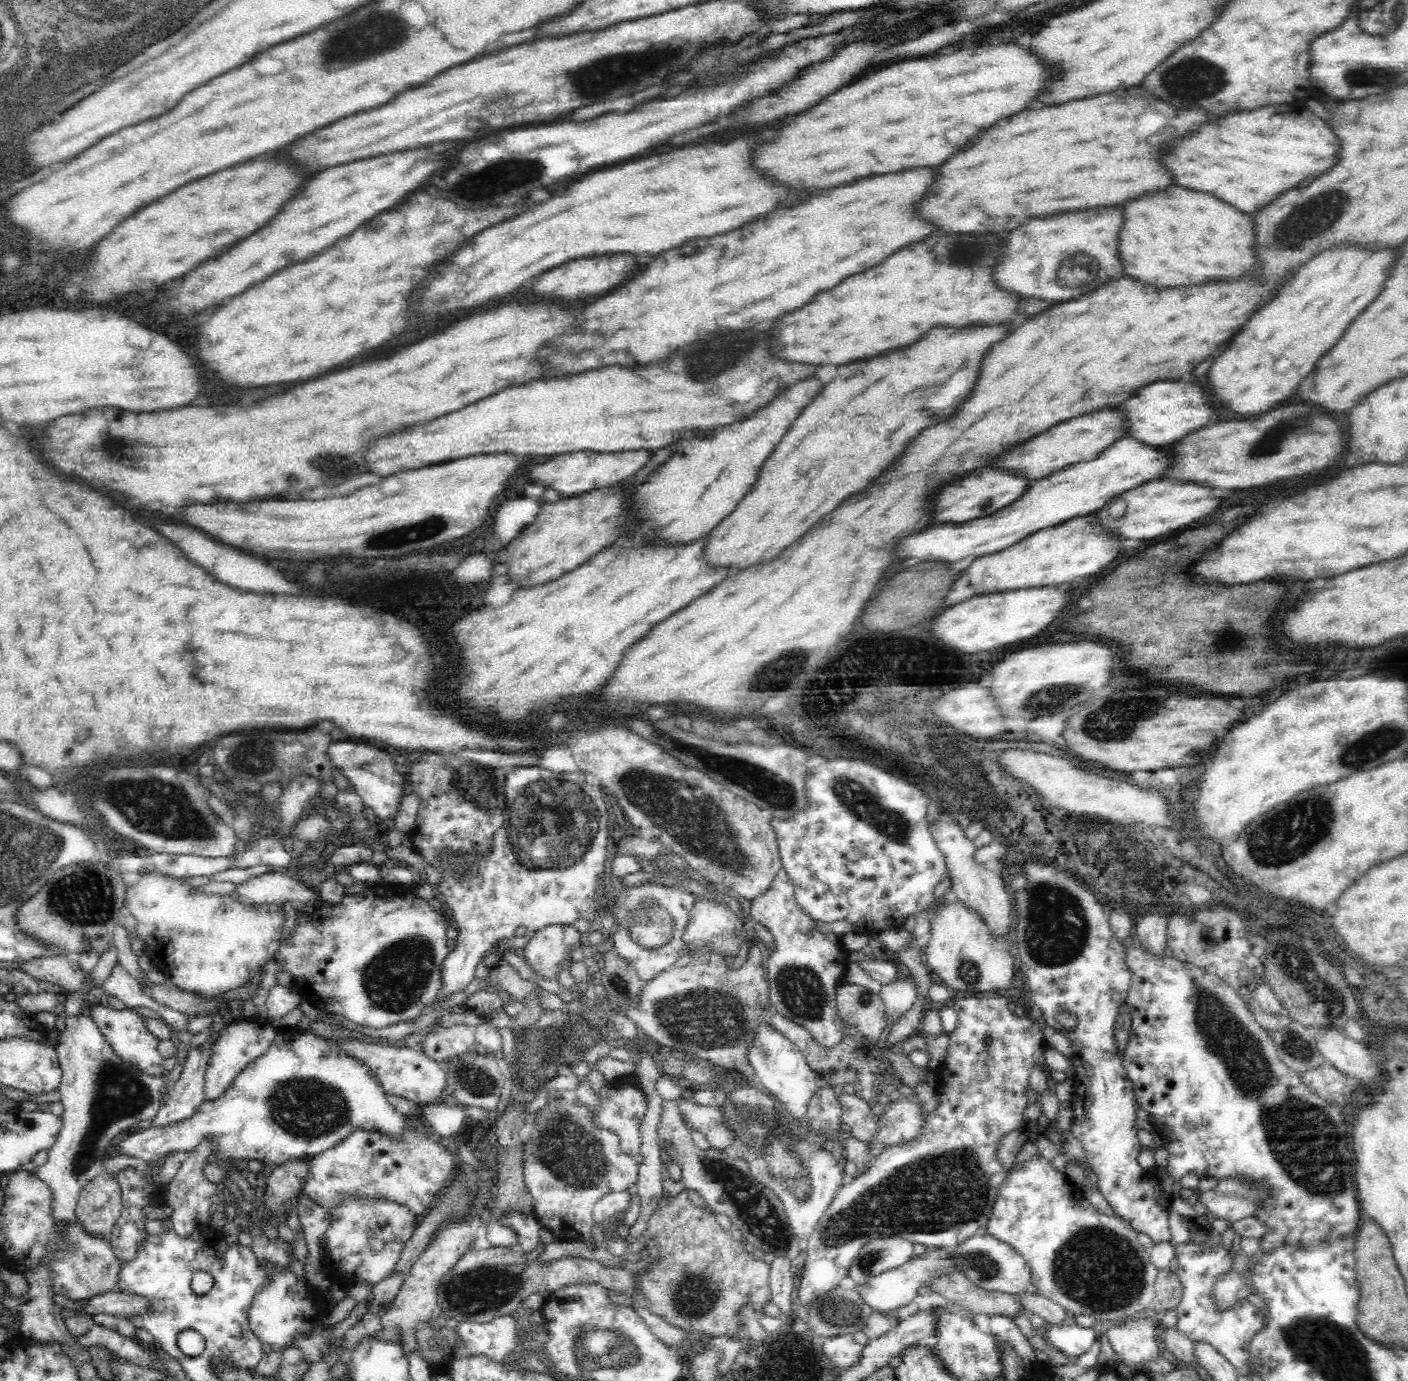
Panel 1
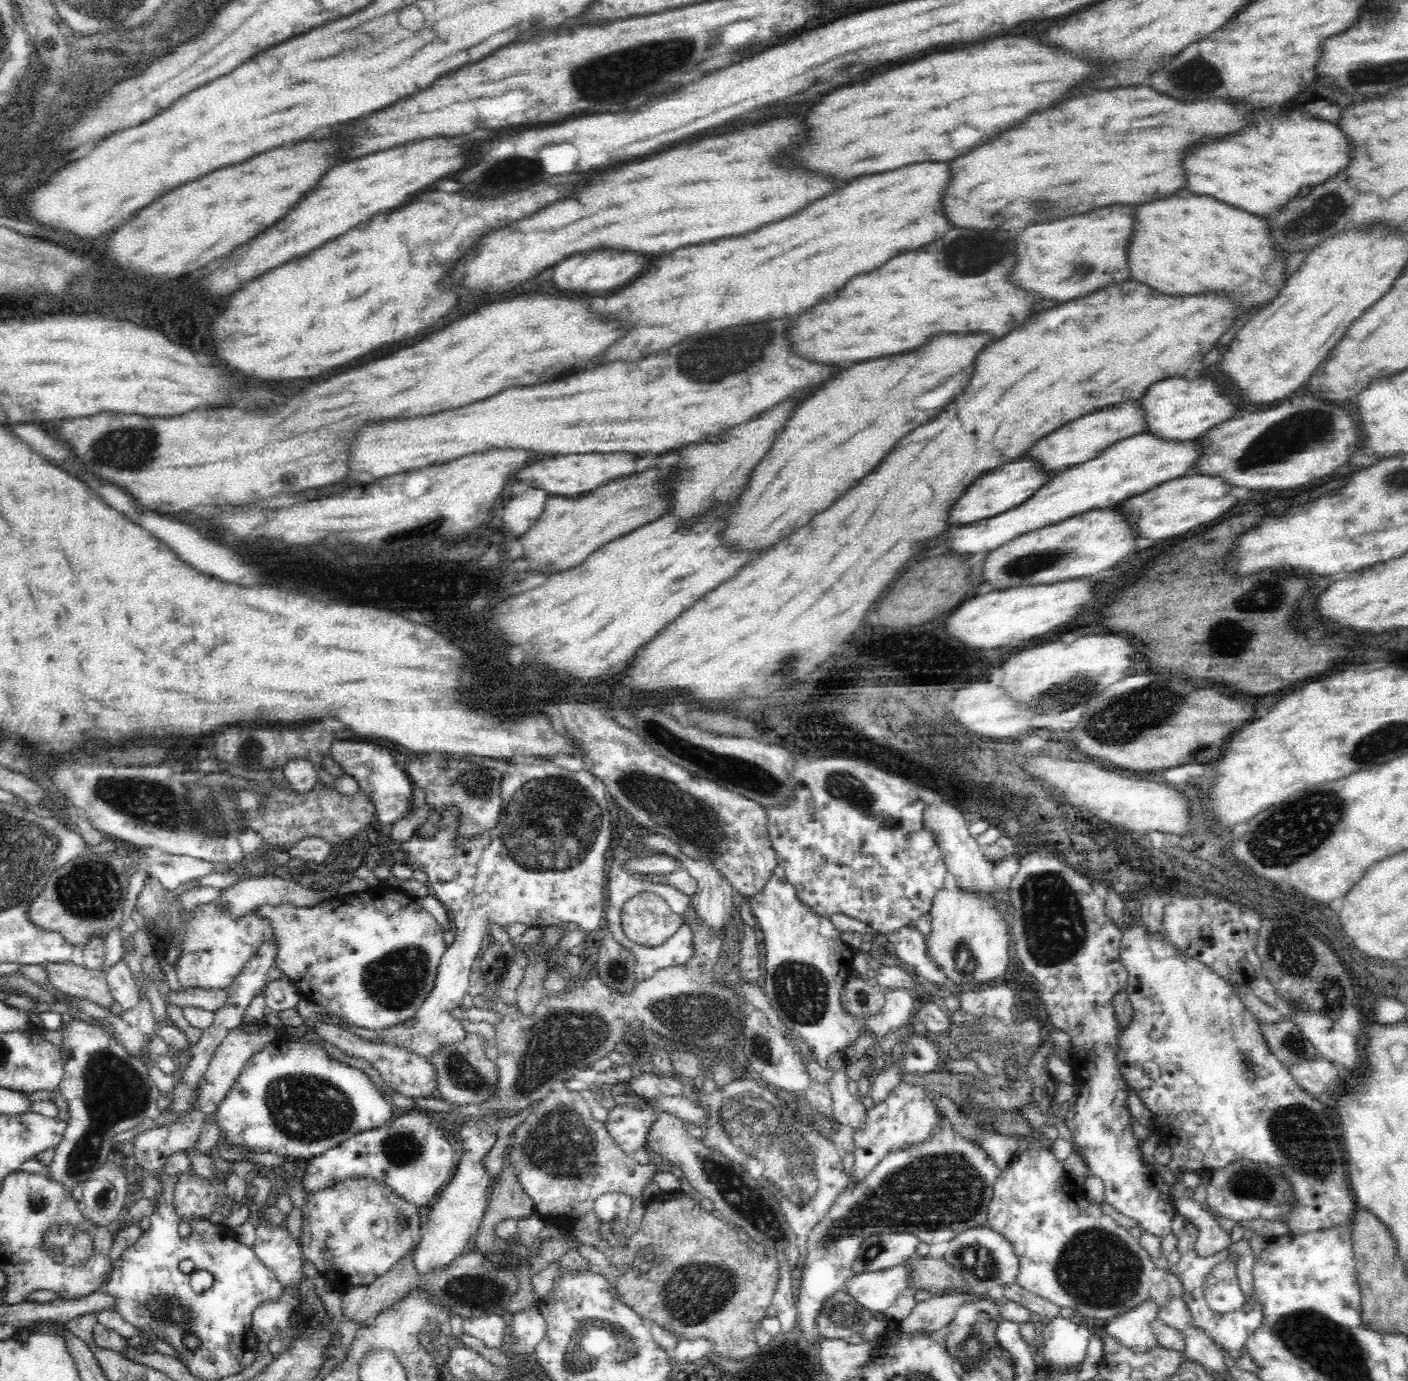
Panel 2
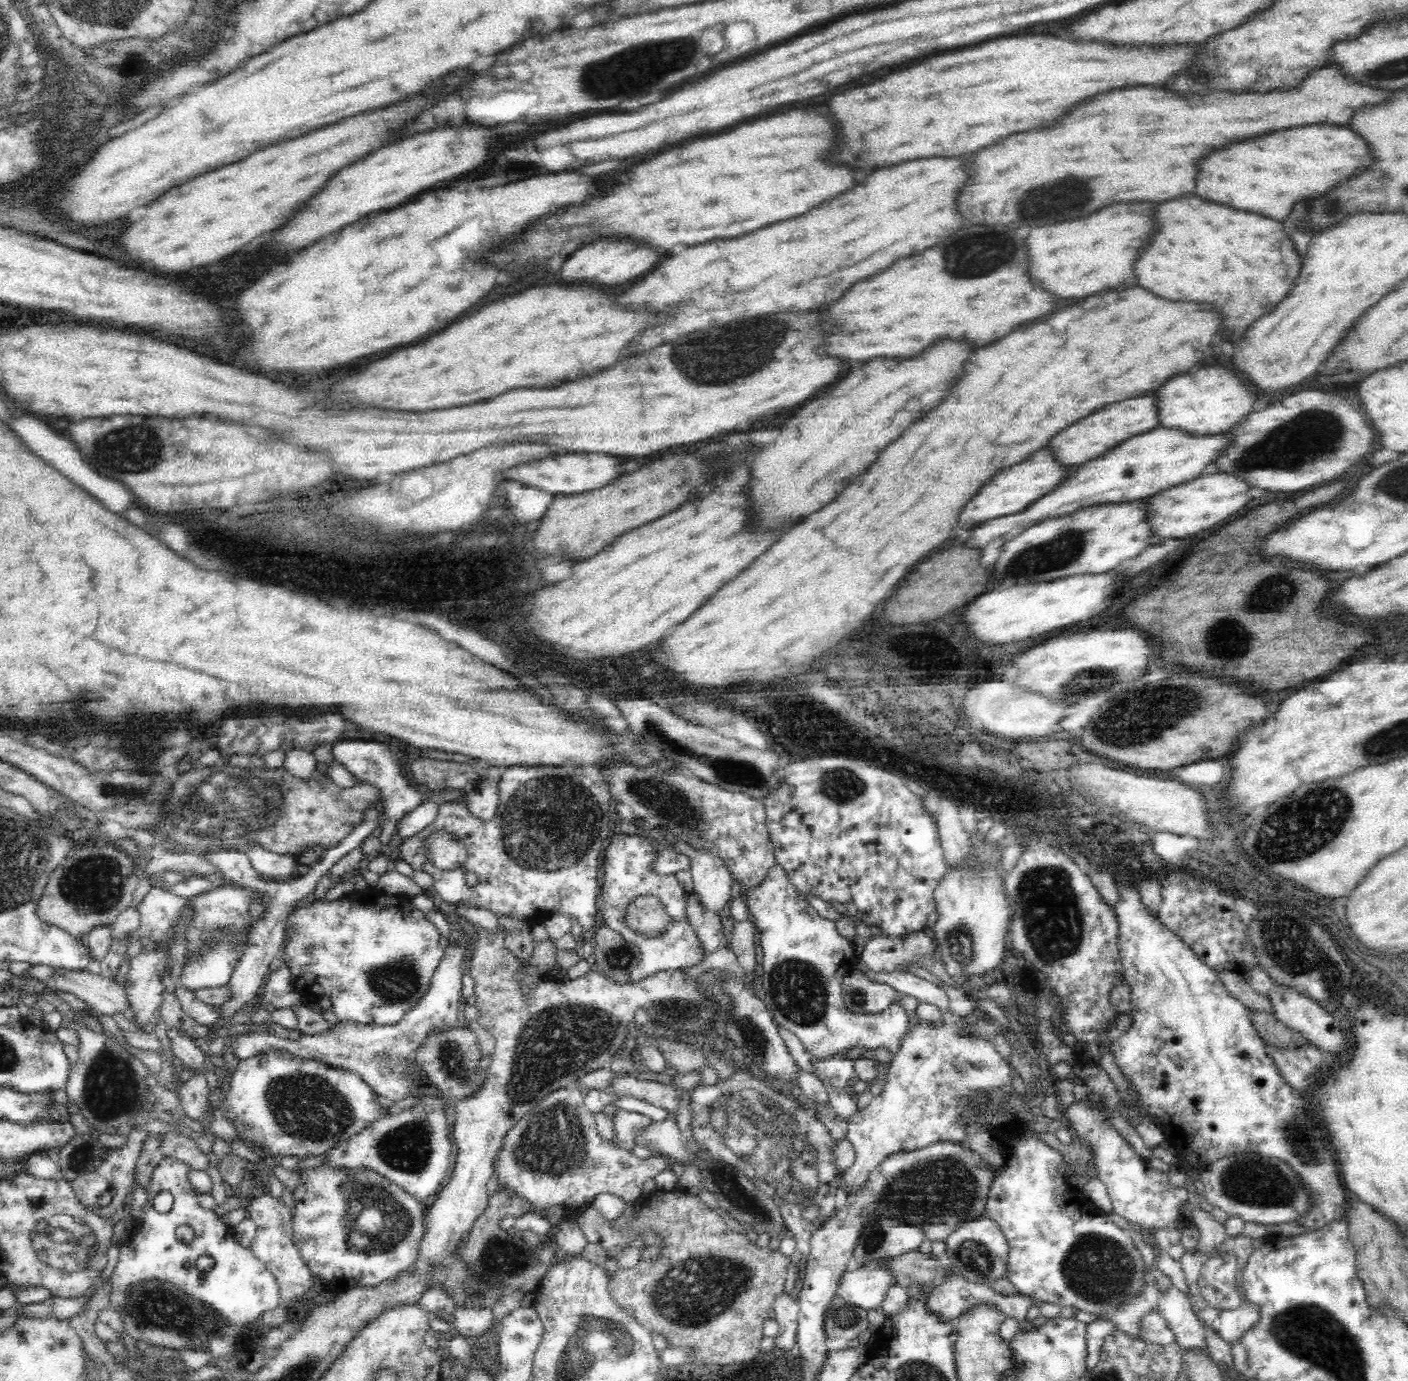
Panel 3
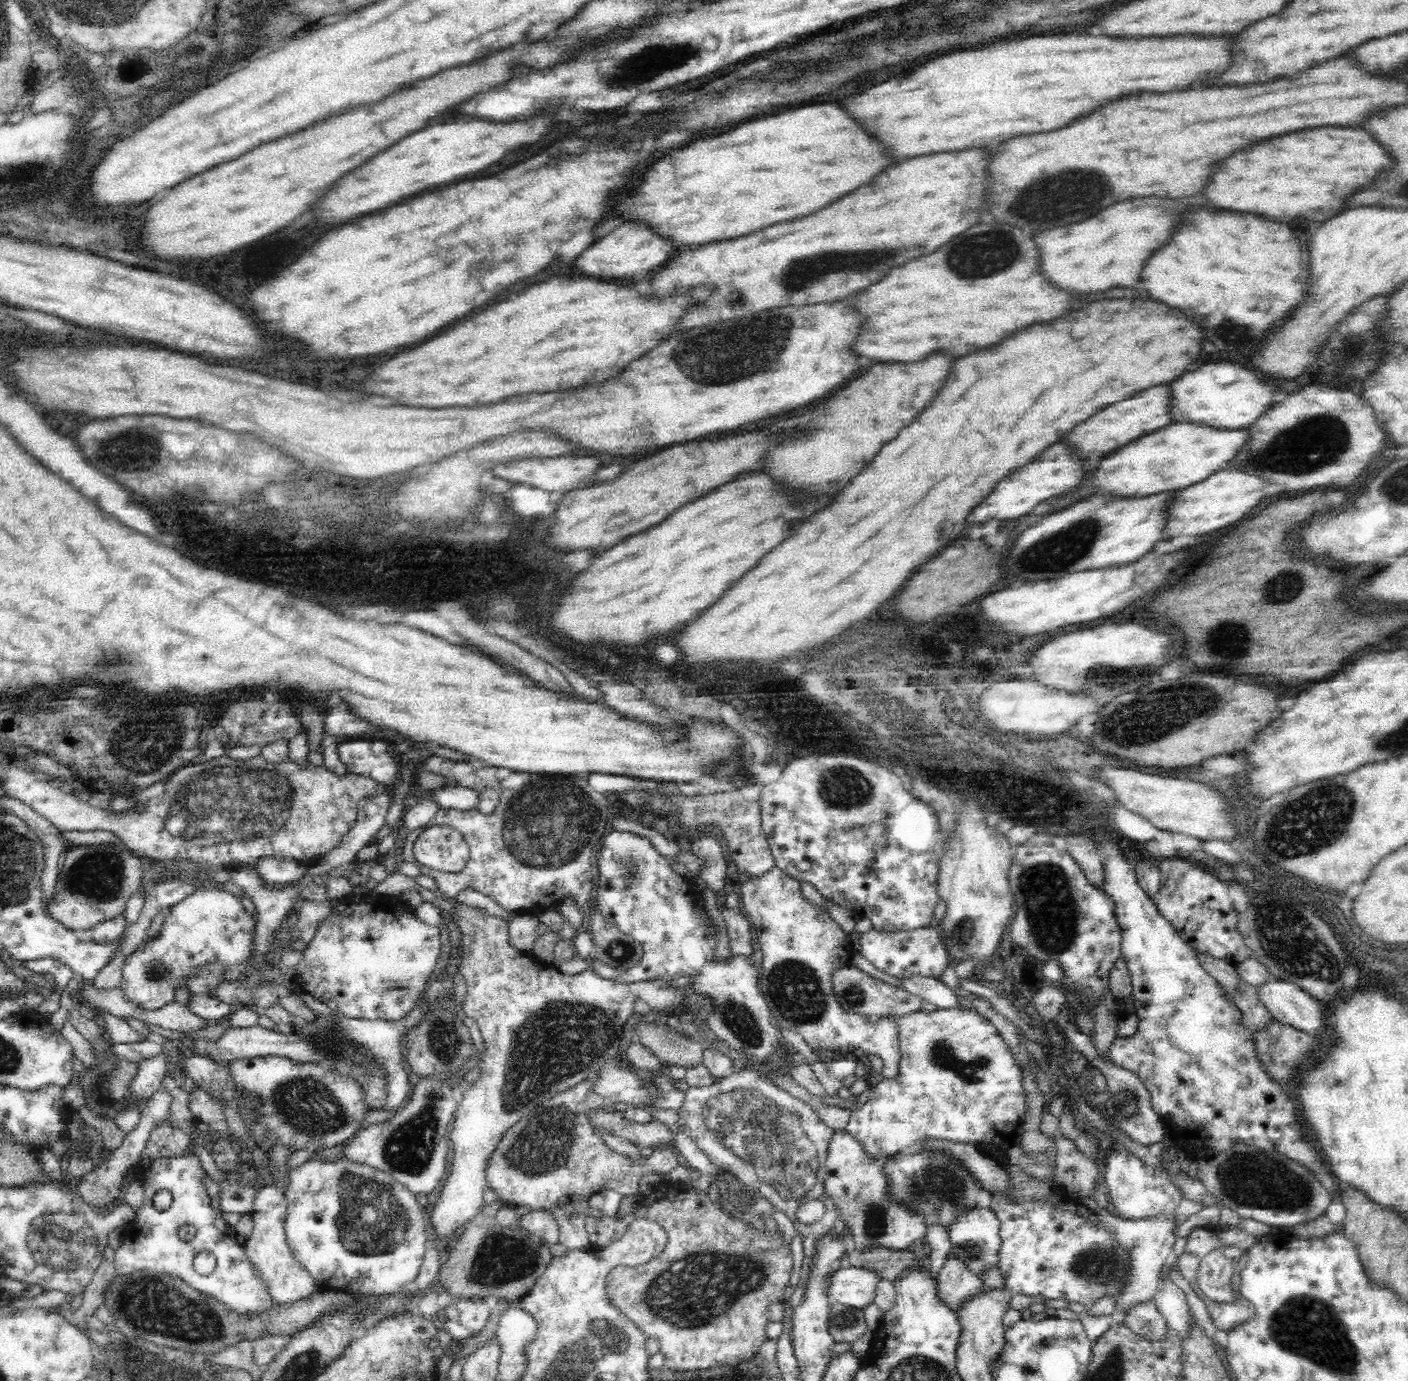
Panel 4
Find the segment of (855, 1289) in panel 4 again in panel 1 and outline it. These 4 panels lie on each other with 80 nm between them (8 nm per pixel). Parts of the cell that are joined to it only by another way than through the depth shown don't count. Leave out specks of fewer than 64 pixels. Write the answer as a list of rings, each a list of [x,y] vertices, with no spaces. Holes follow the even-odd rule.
[[[936,1249],[927,1250],[924,1254],[912,1258],[891,1271],[874,1275],[864,1286],[857,1288],[866,1304],[870,1305],[874,1311],[882,1313],[894,1311],[899,1307],[906,1306],[913,1302],[913,1299],[919,1294],[919,1289],[931,1287],[931,1282],[938,1277],[945,1277],[950,1273],[960,1271],[959,1266],[951,1259],[951,1252],[948,1250]]]

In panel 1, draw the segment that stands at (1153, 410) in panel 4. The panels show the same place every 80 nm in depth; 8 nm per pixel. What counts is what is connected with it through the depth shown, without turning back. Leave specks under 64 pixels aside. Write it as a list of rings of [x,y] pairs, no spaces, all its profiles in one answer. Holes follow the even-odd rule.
[[[1114,410],[1090,412],[1086,416],[1078,416],[1074,420],[1065,420],[1040,432],[1040,434],[1016,444],[1008,450],[1008,456],[1002,456],[998,464],[990,464],[992,468],[1004,469],[1012,475],[1026,476],[1028,480],[1037,481],[1056,472],[1066,469],[1070,465],[1094,460],[1104,452],[1113,442],[1122,439],[1122,414]]]

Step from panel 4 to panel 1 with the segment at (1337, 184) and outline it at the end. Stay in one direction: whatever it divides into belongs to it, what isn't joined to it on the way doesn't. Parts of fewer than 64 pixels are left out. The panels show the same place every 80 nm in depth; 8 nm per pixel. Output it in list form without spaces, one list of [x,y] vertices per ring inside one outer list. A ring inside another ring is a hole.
[[[1282,104],[1226,116],[1226,120],[1222,120],[1222,128],[1202,128],[1198,136],[1190,136],[1190,140],[1182,140],[1182,144],[1174,148],[1174,156],[1170,156],[1170,168],[1174,168],[1174,176],[1178,176],[1176,186],[1196,192],[1212,192],[1216,198],[1232,204],[1240,212],[1252,214],[1272,202],[1278,194],[1298,186],[1300,180],[1308,176],[1316,178],[1332,168],[1336,164],[1336,152],[1338,140],[1326,122],[1316,118],[1310,110]]]

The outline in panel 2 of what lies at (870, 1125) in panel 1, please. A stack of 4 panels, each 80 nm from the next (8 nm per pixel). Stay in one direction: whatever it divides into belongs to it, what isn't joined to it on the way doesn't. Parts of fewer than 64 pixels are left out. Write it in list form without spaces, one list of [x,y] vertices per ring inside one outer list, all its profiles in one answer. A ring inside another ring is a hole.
[[[841,1067],[827,1083],[832,1091],[834,1101],[833,1119],[843,1125],[850,1125],[852,1129],[861,1131],[865,1127],[866,1107],[857,1095],[848,1092],[846,1072]]]

